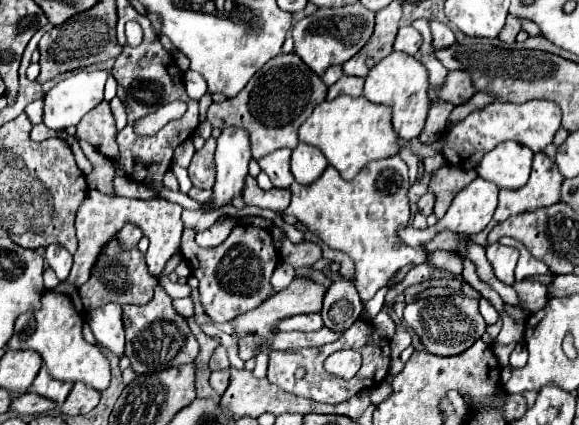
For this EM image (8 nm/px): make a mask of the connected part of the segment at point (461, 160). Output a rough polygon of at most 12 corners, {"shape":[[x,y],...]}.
{"shape":[[495,101],[451,125],[443,157],[475,169],[497,143],[543,151],[561,125],[551,101]]}

